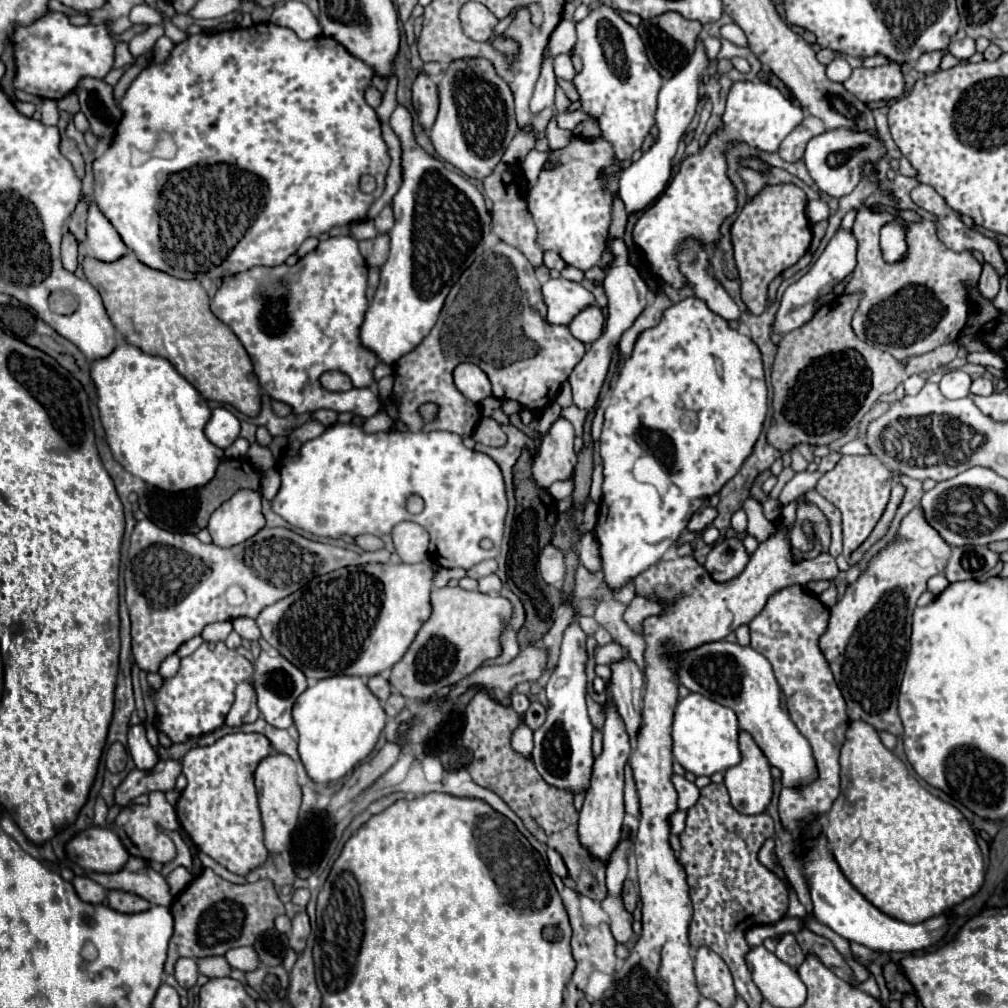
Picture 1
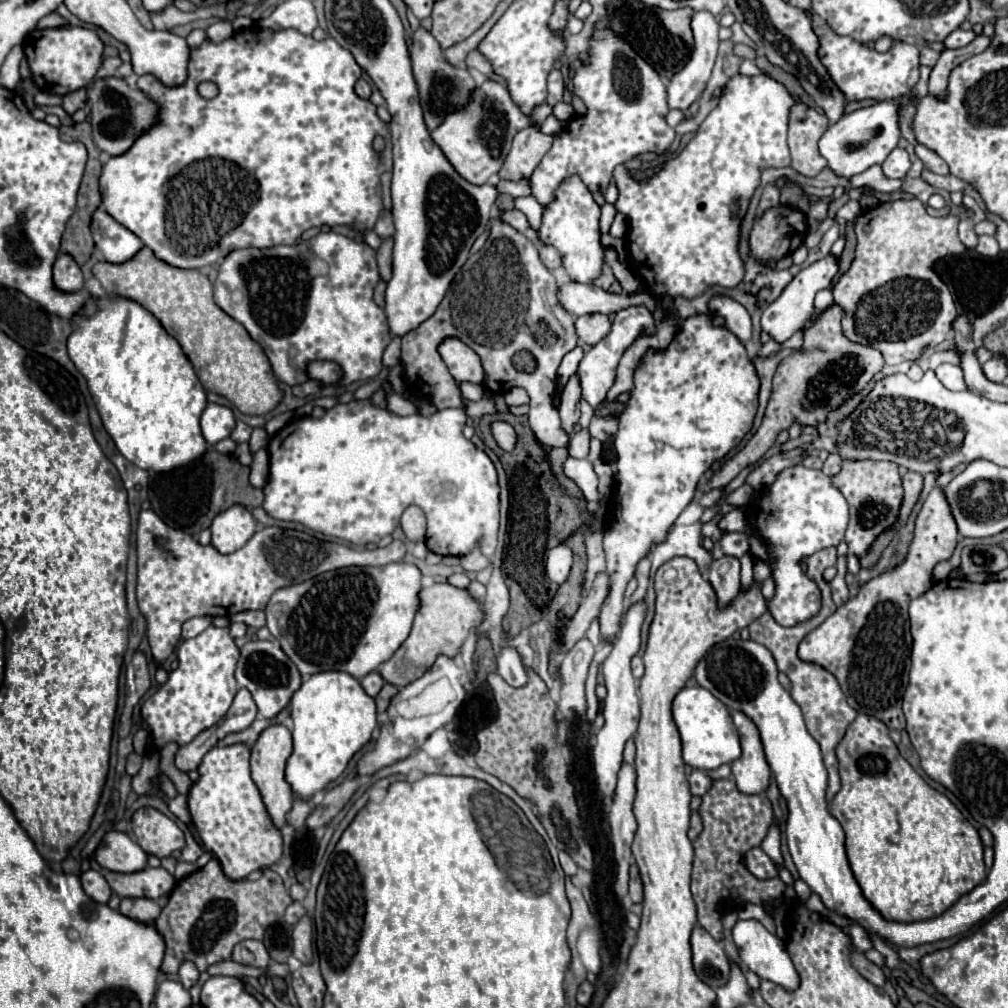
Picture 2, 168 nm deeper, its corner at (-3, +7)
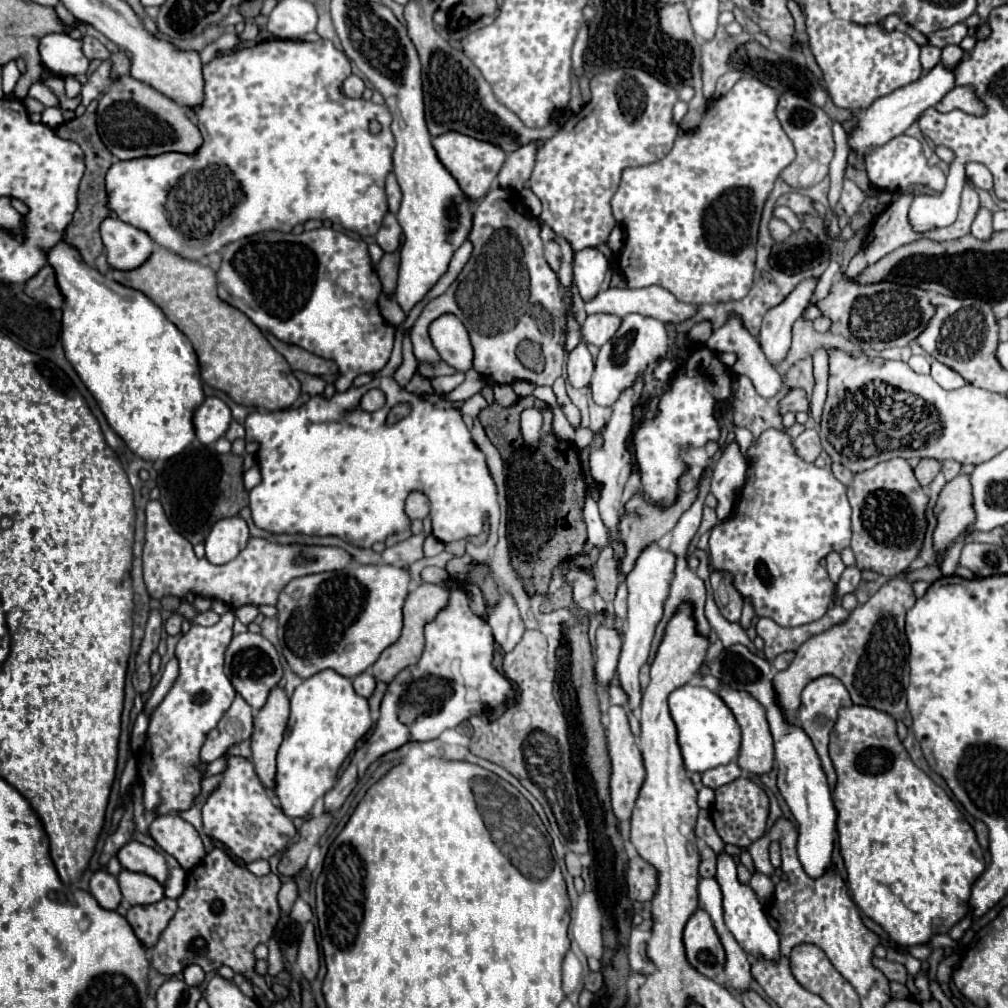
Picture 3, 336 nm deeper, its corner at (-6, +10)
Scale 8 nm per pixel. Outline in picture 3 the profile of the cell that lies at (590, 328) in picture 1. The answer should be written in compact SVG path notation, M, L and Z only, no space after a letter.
M591 314L587 316L585 324L581 326L581 334L587 344L603 346L607 340L613 338L613 334L619 330L621 318L613 314Z

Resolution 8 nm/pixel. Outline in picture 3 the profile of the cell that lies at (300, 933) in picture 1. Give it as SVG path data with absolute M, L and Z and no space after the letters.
M311 922L305 926L303 936L301 936L297 966L299 966L305 980L309 980L309 982L315 980L315 976L319 972L319 948L315 942L315 930L313 930Z

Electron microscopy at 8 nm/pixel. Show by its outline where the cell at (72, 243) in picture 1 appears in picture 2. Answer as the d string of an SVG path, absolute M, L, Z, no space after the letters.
M60 253L54 263L54 283L62 291L78 291L84 285L80 265L70 253Z

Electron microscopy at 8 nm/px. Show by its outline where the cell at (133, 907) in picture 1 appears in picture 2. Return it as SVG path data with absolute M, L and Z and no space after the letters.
M126 897L120 901L120 913L142 923L154 923L160 915L160 907L156 901L146 897Z

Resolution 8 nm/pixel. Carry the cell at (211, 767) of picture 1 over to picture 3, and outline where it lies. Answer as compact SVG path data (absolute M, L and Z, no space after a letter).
M239 756L227 758L221 784L203 806L203 824L207 836L225 844L231 854L247 864L261 858L269 860L273 854L283 852L297 832L293 822L281 814L281 808L273 804L269 792L257 778L253 764Z

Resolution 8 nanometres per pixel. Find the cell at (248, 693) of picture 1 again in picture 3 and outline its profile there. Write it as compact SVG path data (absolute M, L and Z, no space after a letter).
M235 696L231 708L225 712L217 728L207 734L207 740L201 748L201 758L205 762L217 760L231 746L249 740L251 732L253 732L253 710L241 696Z

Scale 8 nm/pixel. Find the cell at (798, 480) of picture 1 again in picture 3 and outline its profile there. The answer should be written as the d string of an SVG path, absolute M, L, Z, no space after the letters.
M769 428L765 430L757 442L753 446L747 448L747 458L749 458L749 466L747 466L747 474L745 474L745 486L741 490L741 496L739 496L739 502L735 506L735 512L725 518L723 522L719 522L713 530L711 530L711 536L709 536L709 556L711 556L711 566L713 570L719 570L719 572L729 572L733 576L733 586L735 590L741 594L741 598L749 598L751 604L753 604L753 610L759 618L771 618L775 620L779 626L803 626L803 624L809 624L813 620L819 620L821 616L825 616L829 604L831 604L831 594L833 594L833 582L829 580L829 574L827 570L819 564L829 552L841 552L849 546L851 542L851 506L849 506L849 500L847 500L847 488L833 476L831 468L817 468L815 464L809 464L805 462L795 446L793 446L793 440L789 436L787 430L775 430L775 428Z

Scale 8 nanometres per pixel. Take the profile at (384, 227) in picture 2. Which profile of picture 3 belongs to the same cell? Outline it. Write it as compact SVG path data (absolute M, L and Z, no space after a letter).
M389 212L389 214L385 216L383 226L381 226L381 230L377 232L375 240L377 240L377 244L381 246L383 252L395 252L395 250L399 248L399 240L401 240L401 226L399 226L395 214Z

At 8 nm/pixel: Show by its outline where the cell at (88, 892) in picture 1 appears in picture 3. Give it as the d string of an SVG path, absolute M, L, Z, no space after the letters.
M99 870L99 872L95 872L91 876L89 892L99 902L99 906L105 908L105 910L117 910L117 906L119 906L119 902L123 898L117 878L103 872L103 870Z

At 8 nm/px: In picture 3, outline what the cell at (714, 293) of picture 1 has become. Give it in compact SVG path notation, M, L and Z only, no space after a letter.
M731 318L723 328L715 330L715 332L711 334L711 338L705 342L705 346L707 346L709 350L713 350L713 352L733 352L733 354L737 356L737 362L731 366L731 372L733 372L735 376L747 376L747 378L753 382L753 386L755 386L755 390L757 390L759 396L771 398L771 396L775 396L775 394L781 390L783 378L779 376L779 372L777 372L773 366L769 366L765 354L761 354L761 346L759 346L757 338L753 338L753 336L743 328L743 324L741 324L737 318Z

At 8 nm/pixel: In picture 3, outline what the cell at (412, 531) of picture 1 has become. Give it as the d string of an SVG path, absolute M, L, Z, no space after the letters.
M419 490L411 492L407 496L407 500L405 500L405 512L407 512L407 516L411 520L417 520L417 518L423 520L429 514L429 500L427 500L427 496L423 492L419 492Z

